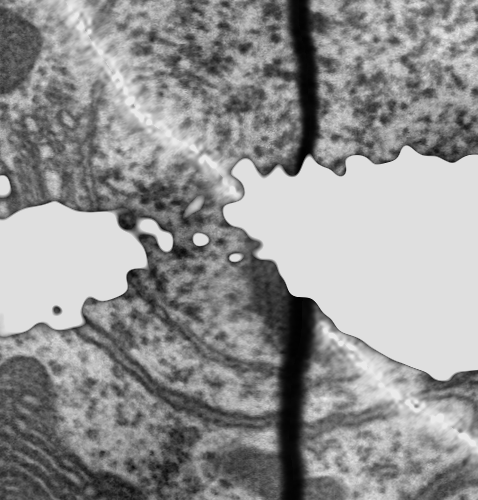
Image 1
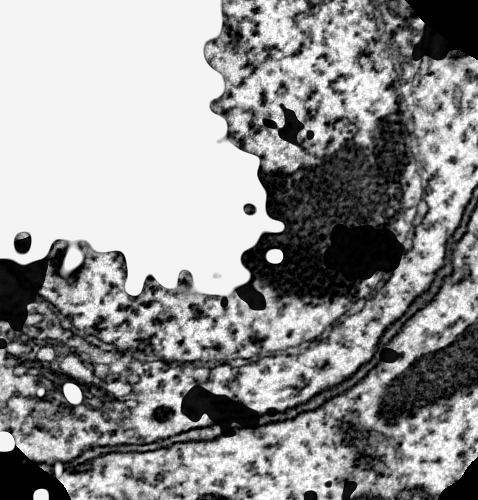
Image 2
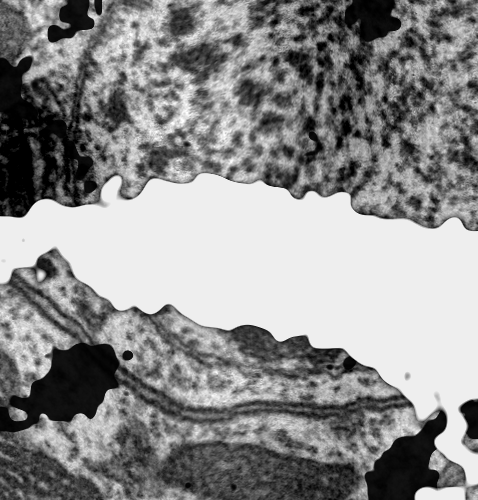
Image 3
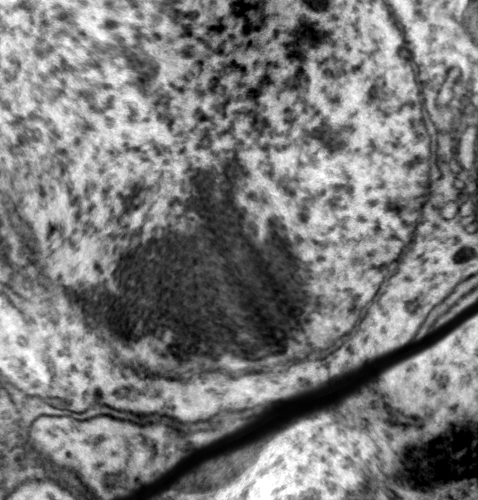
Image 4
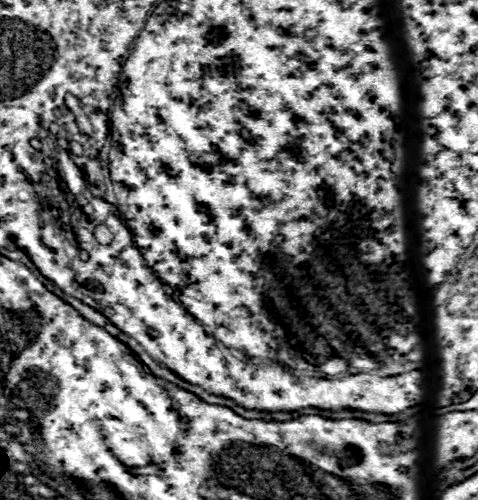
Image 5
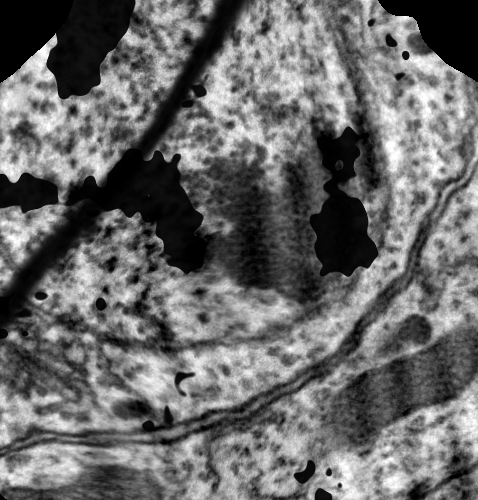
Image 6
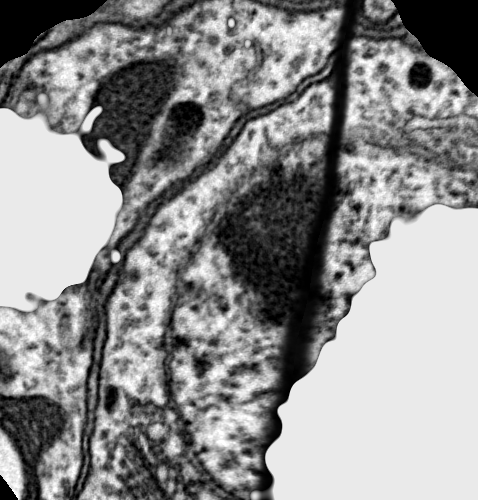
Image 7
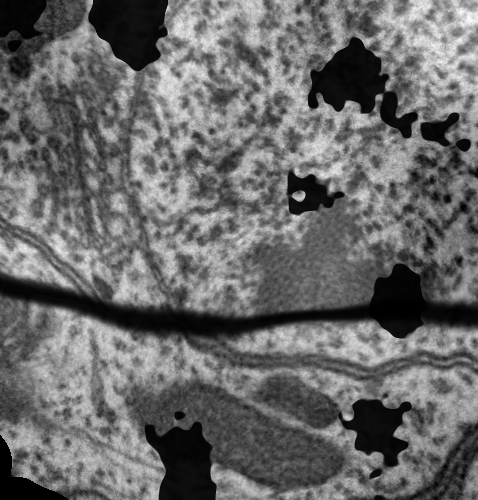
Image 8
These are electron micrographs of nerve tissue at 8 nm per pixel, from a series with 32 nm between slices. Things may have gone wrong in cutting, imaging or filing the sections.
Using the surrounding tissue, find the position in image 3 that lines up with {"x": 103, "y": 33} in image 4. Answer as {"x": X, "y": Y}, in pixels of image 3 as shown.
{"x": 383, "y": 43}

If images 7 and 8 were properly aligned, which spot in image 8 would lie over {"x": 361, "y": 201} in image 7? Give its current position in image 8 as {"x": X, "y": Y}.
{"x": 437, "y": 247}

